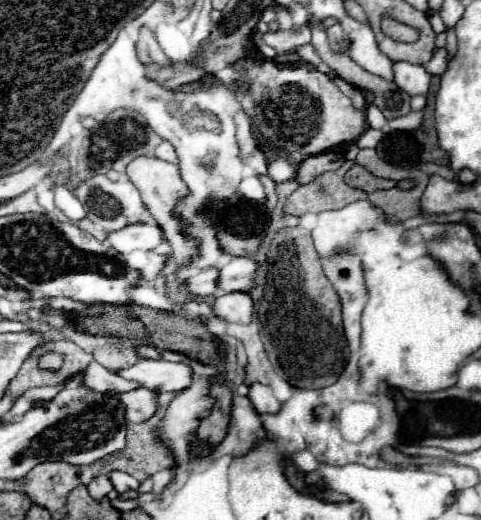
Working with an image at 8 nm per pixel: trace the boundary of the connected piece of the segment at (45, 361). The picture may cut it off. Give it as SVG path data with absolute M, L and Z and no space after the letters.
M43 354L41 358L39 358L39 366L41 368L51 368L51 370L57 370L57 368L61 368L61 364L63 364L63 356L59 356L59 354Z

